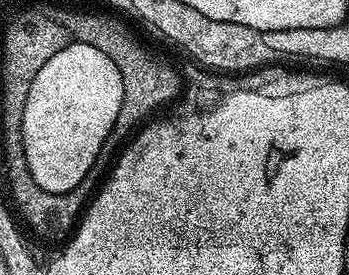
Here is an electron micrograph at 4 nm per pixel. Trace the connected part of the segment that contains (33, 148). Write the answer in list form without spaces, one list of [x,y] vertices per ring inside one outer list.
[[[68,42],[67,46],[45,61],[33,77],[29,98],[25,101],[23,114],[23,152],[29,161],[29,173],[41,189],[49,193],[69,193],[81,181],[92,174],[91,166],[99,154],[104,154],[106,139],[110,137],[121,110],[122,81],[117,66],[101,49],[89,44]]]

